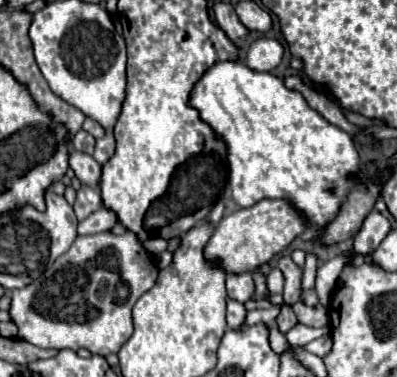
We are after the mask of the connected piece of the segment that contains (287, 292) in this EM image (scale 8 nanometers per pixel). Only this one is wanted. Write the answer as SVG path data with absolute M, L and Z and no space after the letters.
M282 257L278 269L284 273L284 303L294 305L302 293L302 267L298 267L290 257Z

